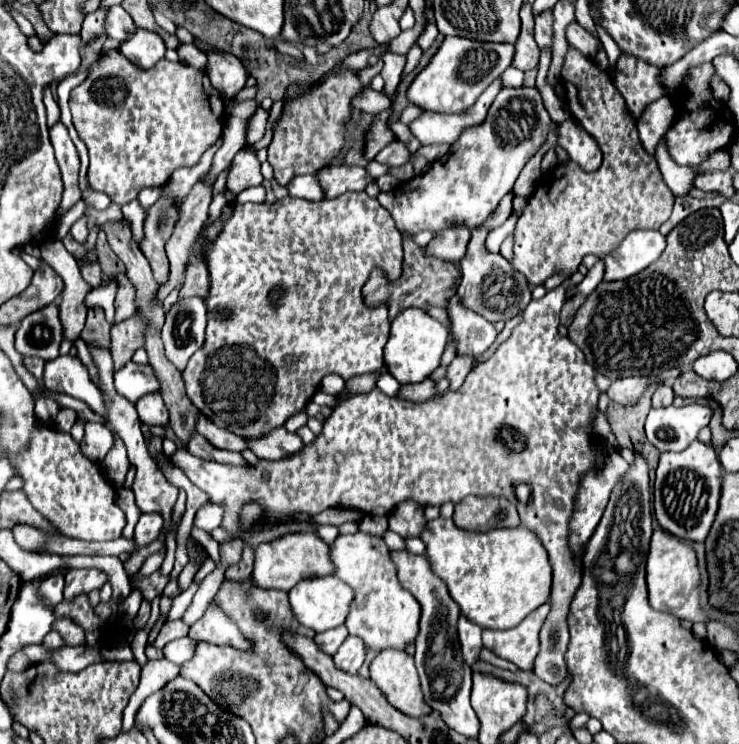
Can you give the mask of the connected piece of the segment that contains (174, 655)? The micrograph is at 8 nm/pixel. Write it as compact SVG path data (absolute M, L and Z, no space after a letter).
M180 637L180 639L174 639L174 641L166 643L164 649L162 649L162 653L164 653L164 657L166 657L168 661L180 665L180 663L184 663L186 659L192 657L194 645L196 645L196 643L194 643L190 637Z

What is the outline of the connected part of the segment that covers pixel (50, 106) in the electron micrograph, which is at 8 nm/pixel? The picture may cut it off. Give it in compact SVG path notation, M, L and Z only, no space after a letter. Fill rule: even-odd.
M46 87L46 89L44 89L44 105L46 105L46 111L48 111L48 123L58 121L58 119L60 119L60 109L58 109L56 99L52 97L50 87Z

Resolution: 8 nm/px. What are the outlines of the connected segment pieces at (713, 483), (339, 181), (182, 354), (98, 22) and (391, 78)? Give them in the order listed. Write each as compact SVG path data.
M700 441L682 453L662 453L654 481L654 515L662 529L688 541L704 541L714 521L722 483L722 465L716 451Z
M328 165L314 173L318 179L324 199L336 199L346 191L364 191L366 183L372 179L366 175L364 167L348 167L348 165Z
M188 297L188 299L180 299L176 305L172 305L172 309L166 313L166 323L162 327L162 341L164 341L164 349L166 349L166 357L182 371L190 359L190 355L194 355L194 351L198 351L204 343L204 329L206 329L206 305L202 297Z
M98 9L98 11L94 11L92 15L86 17L84 33L82 33L84 41L88 41L88 39L92 39L96 35L104 35L104 29L102 29L102 17L104 15L106 15L106 9Z
M394 53L384 55L384 67L380 71L380 75L384 79L382 95L389 97L395 92L400 82L400 75L402 75L404 65L406 65L406 55L394 55Z

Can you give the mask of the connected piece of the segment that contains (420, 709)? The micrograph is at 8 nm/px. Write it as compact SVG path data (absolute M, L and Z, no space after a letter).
M382 651L370 663L370 681L384 693L388 703L408 717L430 713L420 691L414 659L406 651Z

